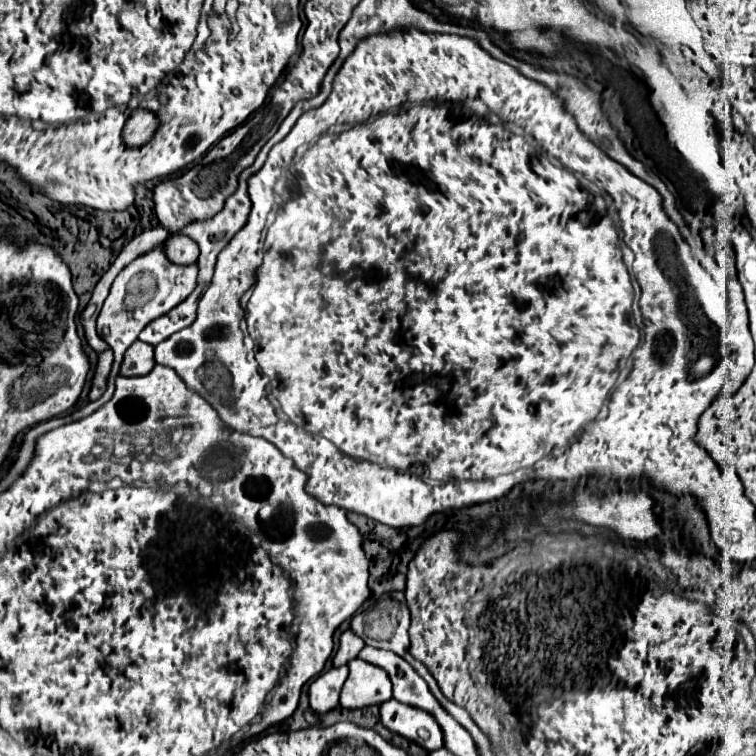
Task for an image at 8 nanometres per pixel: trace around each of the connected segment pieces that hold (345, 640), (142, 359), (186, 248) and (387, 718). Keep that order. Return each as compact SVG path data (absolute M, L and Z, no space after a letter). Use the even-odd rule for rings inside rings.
M351 629L343 631L339 637L339 651L333 657L333 665L341 667L341 665L349 663L351 659L355 659L359 655L359 651L363 647L365 647L365 641L359 635L355 635Z
M135 341L123 359L121 365L121 375L125 377L135 377L135 375L147 375L155 367L155 357L153 357L153 347L143 341Z
M175 235L175 237L167 239L165 243L167 243L165 245L167 257L177 265L191 265L199 257L199 247L195 247L193 239L189 239L185 235Z
M389 699L379 707L379 715L381 723L389 731L417 743L419 747L427 751L443 747L443 733L429 713L411 705L403 705L395 699Z

